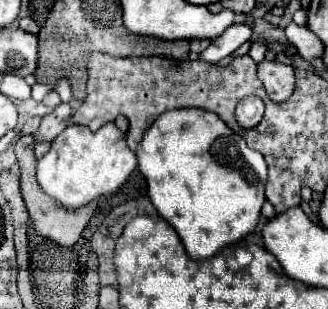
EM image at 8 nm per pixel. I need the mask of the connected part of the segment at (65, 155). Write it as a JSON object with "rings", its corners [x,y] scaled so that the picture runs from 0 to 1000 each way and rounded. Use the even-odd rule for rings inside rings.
{"rings":[[[323,398],[299,424],[274,424],[250,405],[207,405],[159,456],[152,489],[116,521],[110,573],[128,618],[195,676],[244,676],[280,644],[360,618],[409,547],[415,502],[390,482],[384,437],[348,398]]]}

